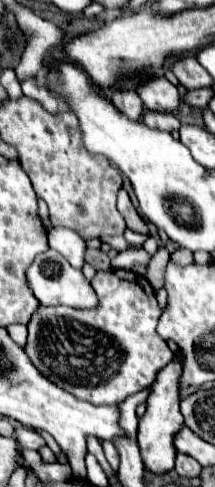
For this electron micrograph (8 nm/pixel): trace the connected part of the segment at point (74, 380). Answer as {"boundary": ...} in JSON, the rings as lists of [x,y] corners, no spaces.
{"boundary":[[[110,268],[98,272],[92,278],[92,286],[98,294],[98,308],[94,310],[74,310],[62,306],[40,306],[30,324],[28,324],[28,344],[26,354],[32,364],[54,384],[72,392],[76,398],[86,400],[90,404],[118,404],[126,396],[140,392],[156,380],[156,374],[174,360],[172,350],[166,340],[158,336],[156,324],[160,320],[162,308],[156,300],[154,288],[144,276],[138,276],[130,270]]]}

